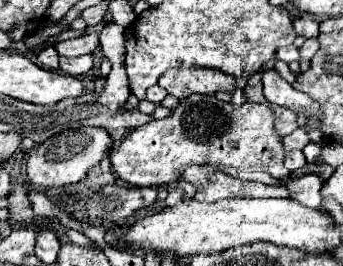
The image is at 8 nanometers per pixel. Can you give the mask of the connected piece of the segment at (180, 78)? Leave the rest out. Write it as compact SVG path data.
M186 68L186 70L168 70L158 82L170 96L180 100L192 94L216 94L220 90L236 90L236 78L222 74L210 68Z

